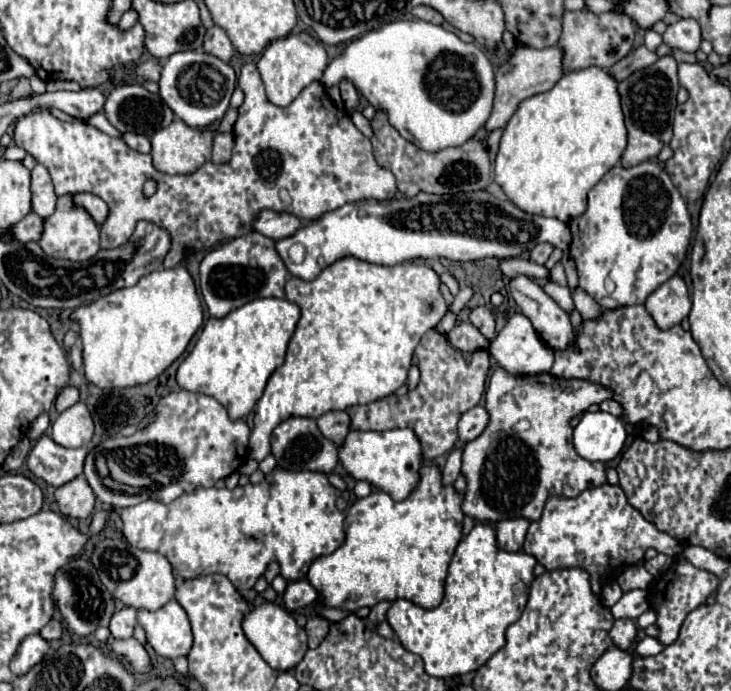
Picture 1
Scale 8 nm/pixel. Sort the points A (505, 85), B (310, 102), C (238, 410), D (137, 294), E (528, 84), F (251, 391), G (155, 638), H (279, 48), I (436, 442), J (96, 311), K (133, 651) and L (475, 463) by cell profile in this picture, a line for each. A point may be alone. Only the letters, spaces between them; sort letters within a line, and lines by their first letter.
A E
B
C F
D J
G
H
I
K
L

